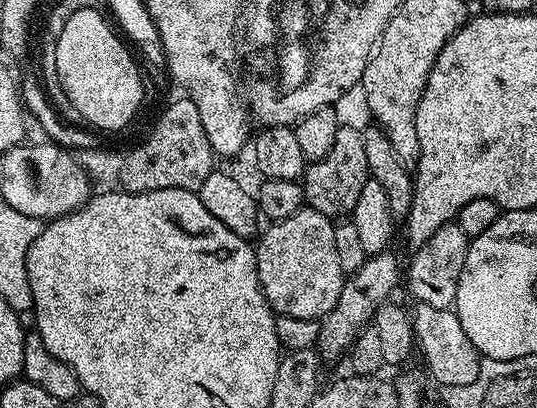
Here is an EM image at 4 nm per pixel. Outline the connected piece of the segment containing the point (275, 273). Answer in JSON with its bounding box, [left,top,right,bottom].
[254,205,345,320]

